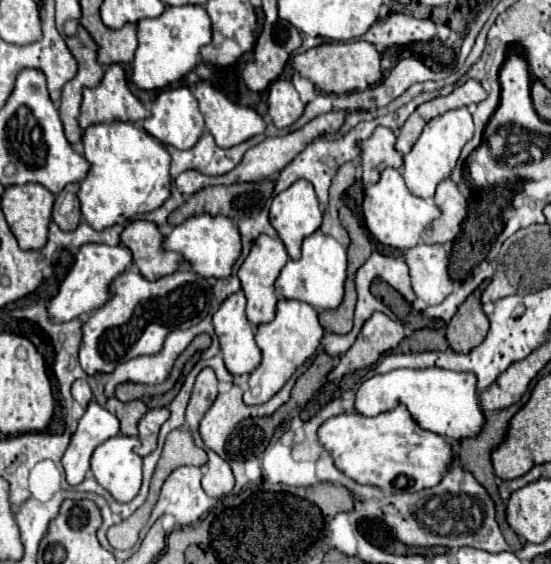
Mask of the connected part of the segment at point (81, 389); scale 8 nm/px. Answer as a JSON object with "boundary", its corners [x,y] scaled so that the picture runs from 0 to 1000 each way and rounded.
{"boundary":[[[136,676],[136,679],[132,679],[129,697],[132,697],[132,707],[136,707],[151,725],[154,725],[154,722],[162,718],[162,711],[169,707],[165,690],[162,690],[162,679],[158,679],[158,676]]]}

